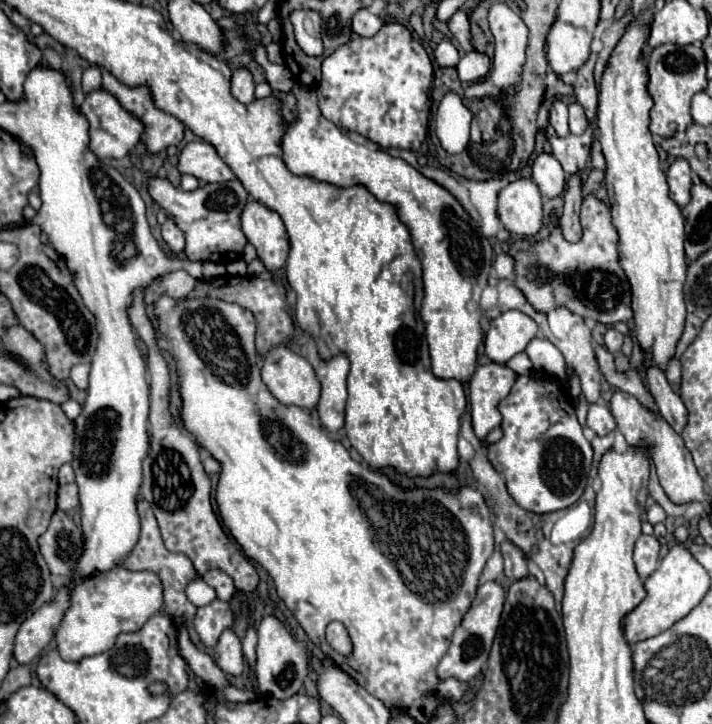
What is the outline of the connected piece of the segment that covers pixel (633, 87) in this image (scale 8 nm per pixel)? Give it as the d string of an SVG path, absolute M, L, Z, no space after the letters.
M643 12L641 16L633 18L627 34L617 44L609 66L601 80L601 92L599 92L599 108L597 108L597 126L599 126L599 142L603 146L603 154L607 160L605 170L605 186L611 200L611 216L613 226L619 234L619 262L629 278L631 284L631 310L633 310L633 324L635 324L635 338L643 352L643 370L649 366L657 366L659 370L667 370L669 360L675 356L677 342L683 334L685 326L685 302L683 302L683 284L685 284L685 272L687 272L687 256L683 250L683 214L681 208L671 200L669 186L665 180L665 174L659 164L659 154L655 150L655 144L651 140L649 132L649 112L653 106L651 96L647 94L647 70L641 64L641 48L647 42L649 36L649 24L651 14Z

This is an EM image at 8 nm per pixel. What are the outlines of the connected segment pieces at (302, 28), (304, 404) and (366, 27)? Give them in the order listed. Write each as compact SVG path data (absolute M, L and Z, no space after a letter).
M297 10L291 14L295 38L301 50L309 56L321 56L321 18L313 10Z
M277 346L277 348L269 350L269 354L265 356L265 362L263 362L263 368L261 368L261 378L267 386L267 390L279 400L279 404L283 404L283 406L295 404L303 410L317 408L321 384L317 382L317 376L313 372L311 364L305 358L301 358L299 354L291 352L287 346Z
M361 8L355 16L353 16L353 32L359 36L375 36L379 32L379 28L383 26L383 20L375 14L371 14L367 8Z

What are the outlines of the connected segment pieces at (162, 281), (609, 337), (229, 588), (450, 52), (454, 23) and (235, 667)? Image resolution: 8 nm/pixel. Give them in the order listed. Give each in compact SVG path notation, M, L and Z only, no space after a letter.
M185 270L169 272L159 278L155 278L145 290L143 290L143 302L153 304L157 298L169 294L171 298L185 298L195 286L195 278L191 278Z
M609 328L609 330L605 332L605 346L607 346L607 350L613 352L613 354L619 352L621 346L623 346L623 334L617 332L617 330L613 330L613 328Z
M211 570L205 574L205 582L211 584L211 588L217 592L217 598L227 602L235 592L233 580L222 570Z
M443 40L435 48L435 60L439 66L455 66L459 62L459 52L451 40Z
M457 10L451 18L449 18L449 30L451 34L459 40L459 44L463 46L463 50L471 50L471 44L469 44L469 20L467 20L467 14L463 10Z
M231 628L223 630L214 648L213 658L217 666L231 676L239 676L243 672L245 662L243 662L243 652L241 652L241 640L235 634L235 630Z

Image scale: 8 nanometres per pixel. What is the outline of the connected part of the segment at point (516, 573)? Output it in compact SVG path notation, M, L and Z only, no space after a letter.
M509 540L501 542L501 554L503 554L503 562L505 562L505 576L509 580L521 580L529 574L523 552L517 550L517 546L513 546Z

